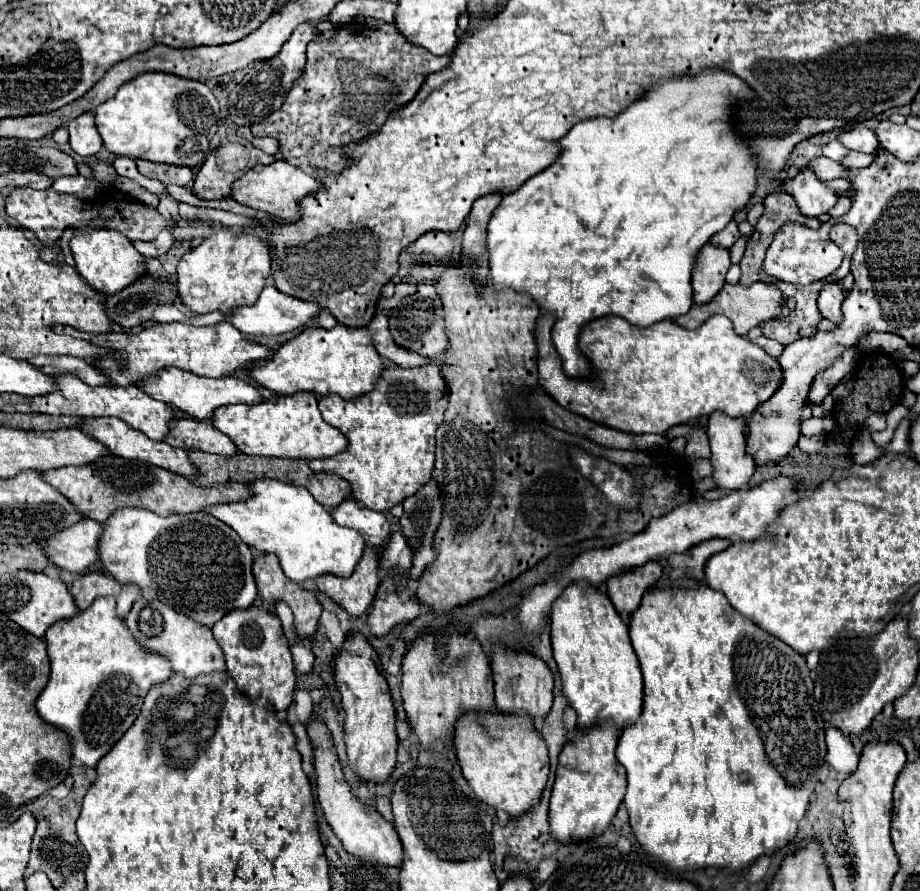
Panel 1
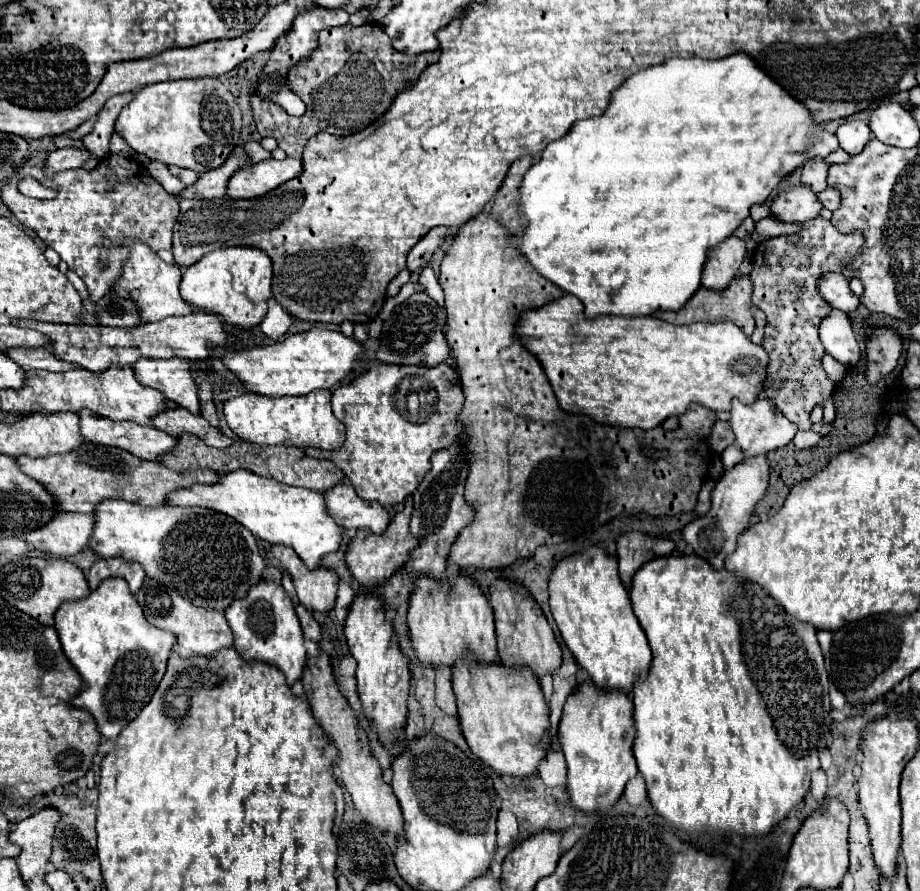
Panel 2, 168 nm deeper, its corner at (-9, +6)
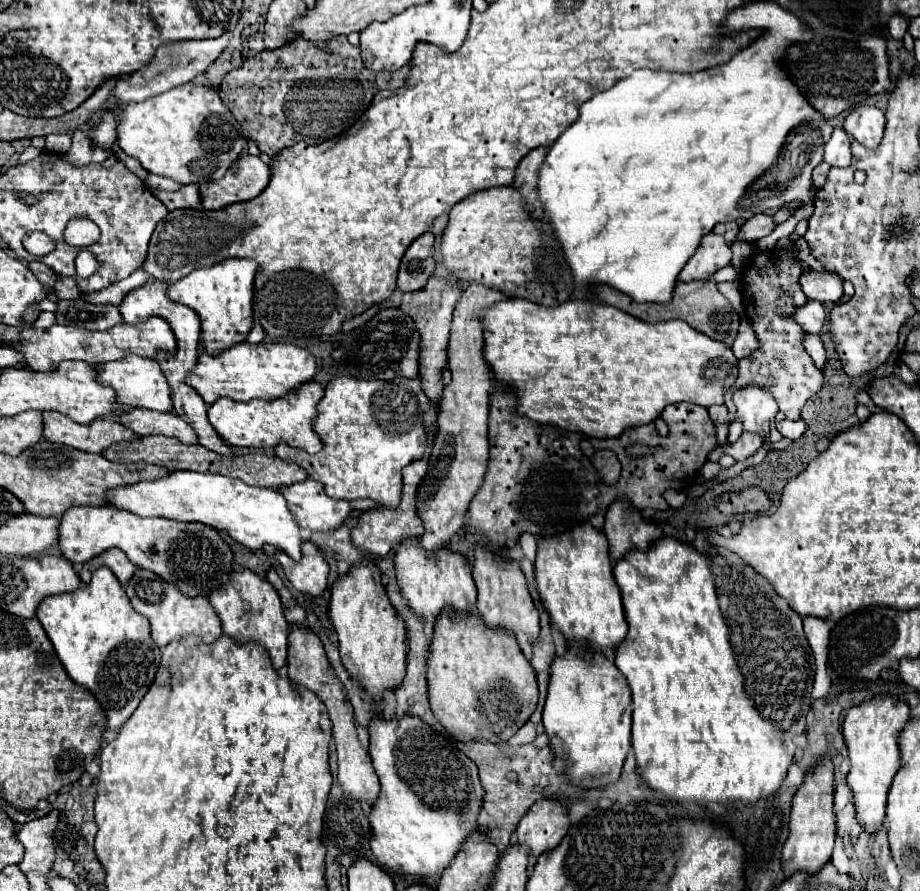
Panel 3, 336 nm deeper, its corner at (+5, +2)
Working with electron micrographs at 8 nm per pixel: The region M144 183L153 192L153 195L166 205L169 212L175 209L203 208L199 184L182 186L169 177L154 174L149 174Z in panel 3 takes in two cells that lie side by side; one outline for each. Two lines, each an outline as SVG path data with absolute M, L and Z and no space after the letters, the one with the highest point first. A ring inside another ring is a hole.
M149 174L148 177L146 177L144 183L146 184L146 187L148 187L148 189L150 189L152 192L156 190L175 192L178 191L180 187L183 187L181 184L178 184L169 177L162 177L154 174Z
M199 184L183 185L175 192L156 190L153 191L153 195L162 201L162 204L166 205L169 212L175 209L203 208Z

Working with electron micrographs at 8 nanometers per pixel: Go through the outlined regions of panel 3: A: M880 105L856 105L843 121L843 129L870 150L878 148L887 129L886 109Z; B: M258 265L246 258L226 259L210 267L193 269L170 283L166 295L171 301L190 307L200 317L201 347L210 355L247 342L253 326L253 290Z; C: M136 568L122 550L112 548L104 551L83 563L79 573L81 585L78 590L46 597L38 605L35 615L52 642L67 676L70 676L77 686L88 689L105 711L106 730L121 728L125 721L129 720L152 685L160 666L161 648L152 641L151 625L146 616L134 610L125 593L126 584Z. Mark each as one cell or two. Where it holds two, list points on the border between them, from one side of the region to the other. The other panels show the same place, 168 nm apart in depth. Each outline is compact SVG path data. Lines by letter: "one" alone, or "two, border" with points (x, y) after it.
A: one
B: one
C: two, border (81, 584), (87, 583), (91, 575), (100, 566), (105, 566), (124, 588)

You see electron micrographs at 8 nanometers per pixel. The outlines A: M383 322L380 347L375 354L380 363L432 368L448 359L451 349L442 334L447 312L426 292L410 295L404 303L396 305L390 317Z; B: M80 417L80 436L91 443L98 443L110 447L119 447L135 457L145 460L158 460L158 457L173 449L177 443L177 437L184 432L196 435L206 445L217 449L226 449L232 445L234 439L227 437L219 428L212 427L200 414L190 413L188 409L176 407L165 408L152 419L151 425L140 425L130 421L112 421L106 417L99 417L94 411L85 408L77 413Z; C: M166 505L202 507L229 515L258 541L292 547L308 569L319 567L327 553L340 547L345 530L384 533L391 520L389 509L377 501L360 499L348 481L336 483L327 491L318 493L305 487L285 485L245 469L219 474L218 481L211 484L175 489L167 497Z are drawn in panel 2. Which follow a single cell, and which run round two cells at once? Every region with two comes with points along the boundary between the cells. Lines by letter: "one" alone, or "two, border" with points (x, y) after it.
A: one
B: two, border (150, 425), (163, 430), (176, 438)
C: two, border (323, 493), (325, 511), (339, 526), (345, 529)

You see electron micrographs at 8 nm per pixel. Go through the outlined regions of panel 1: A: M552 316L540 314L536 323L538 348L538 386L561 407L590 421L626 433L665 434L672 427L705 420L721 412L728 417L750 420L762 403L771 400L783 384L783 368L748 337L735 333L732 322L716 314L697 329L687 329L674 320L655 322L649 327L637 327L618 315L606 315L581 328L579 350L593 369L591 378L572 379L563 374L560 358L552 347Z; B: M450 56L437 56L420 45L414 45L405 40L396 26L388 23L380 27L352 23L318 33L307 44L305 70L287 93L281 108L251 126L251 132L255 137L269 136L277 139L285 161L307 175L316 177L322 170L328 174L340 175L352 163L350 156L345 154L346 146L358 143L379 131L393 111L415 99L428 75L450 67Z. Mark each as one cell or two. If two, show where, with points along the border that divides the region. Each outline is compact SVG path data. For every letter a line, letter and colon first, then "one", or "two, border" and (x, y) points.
A: one
B: one

